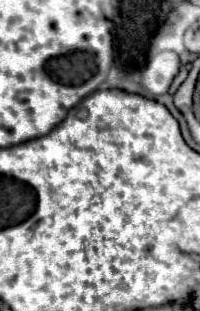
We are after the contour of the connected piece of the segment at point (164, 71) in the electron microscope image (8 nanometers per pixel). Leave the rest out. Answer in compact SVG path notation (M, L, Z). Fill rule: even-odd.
M163 51L157 57L153 57L153 61L149 61L149 65L141 71L143 75L143 85L153 93L153 95L161 95L167 93L173 77L179 71L179 59L175 53L171 51Z

